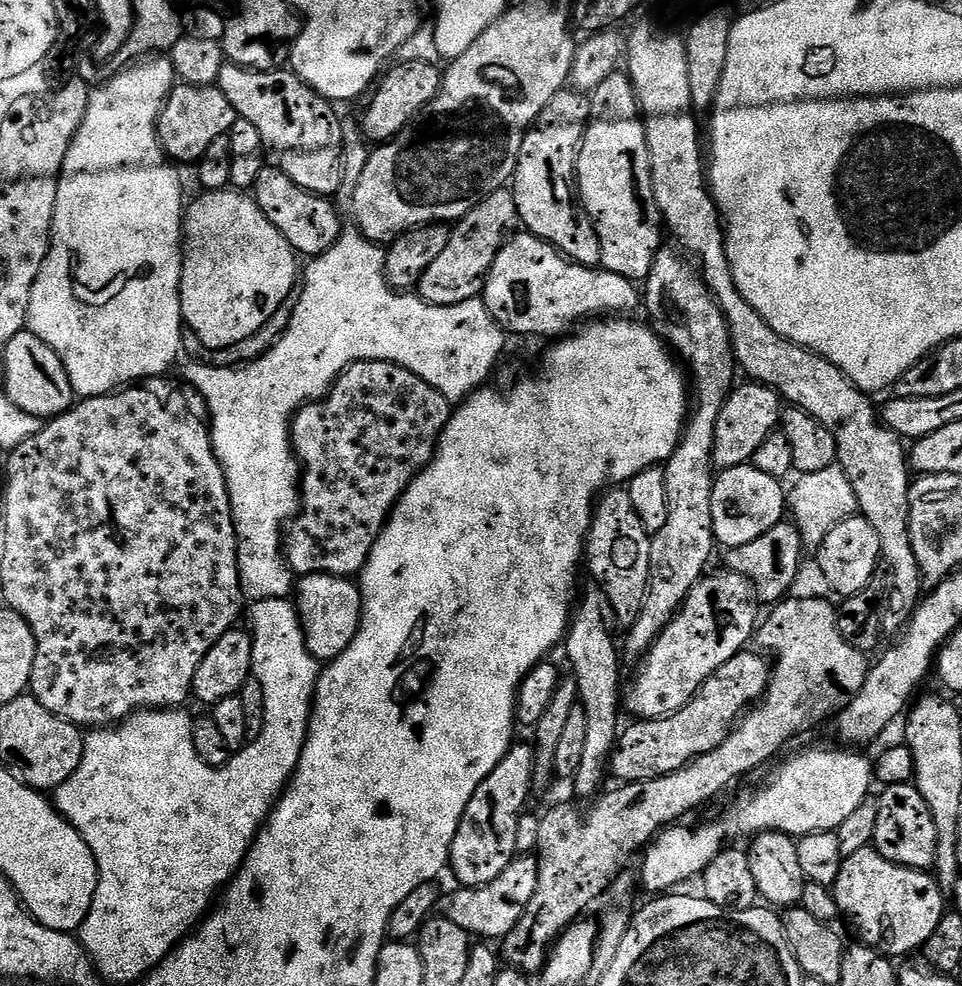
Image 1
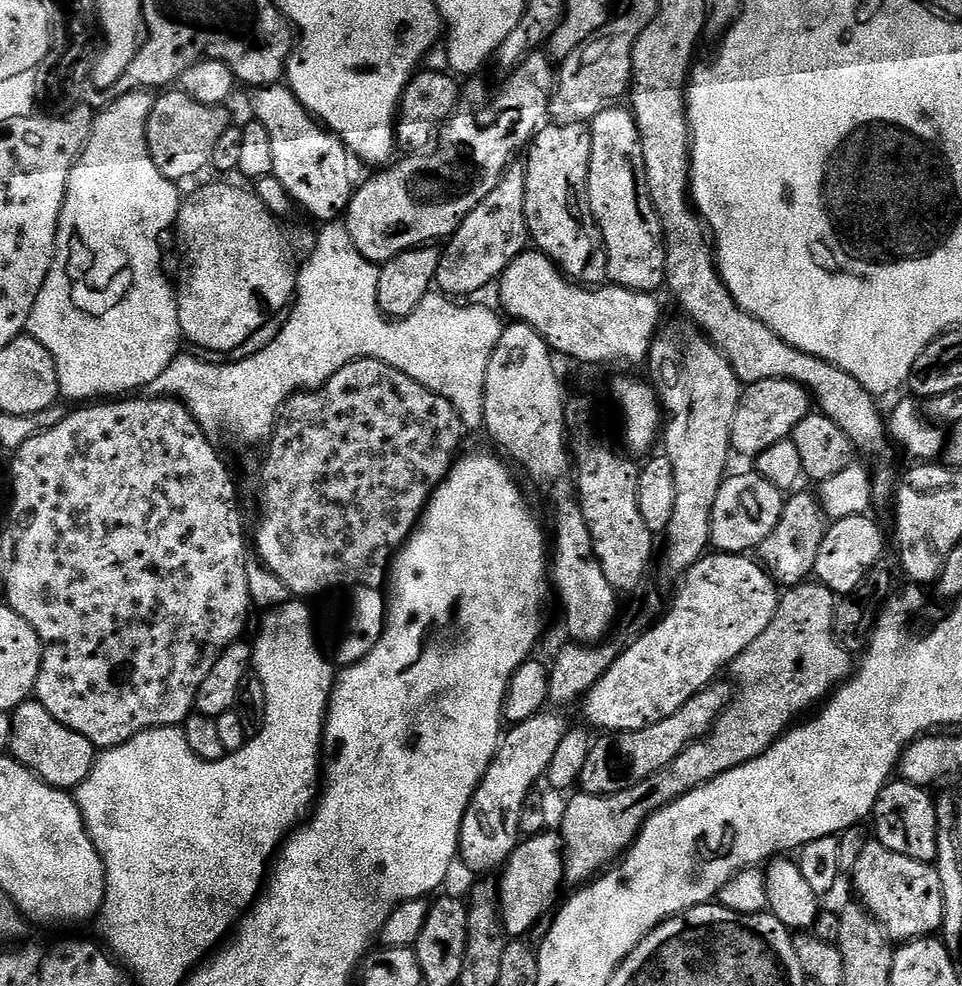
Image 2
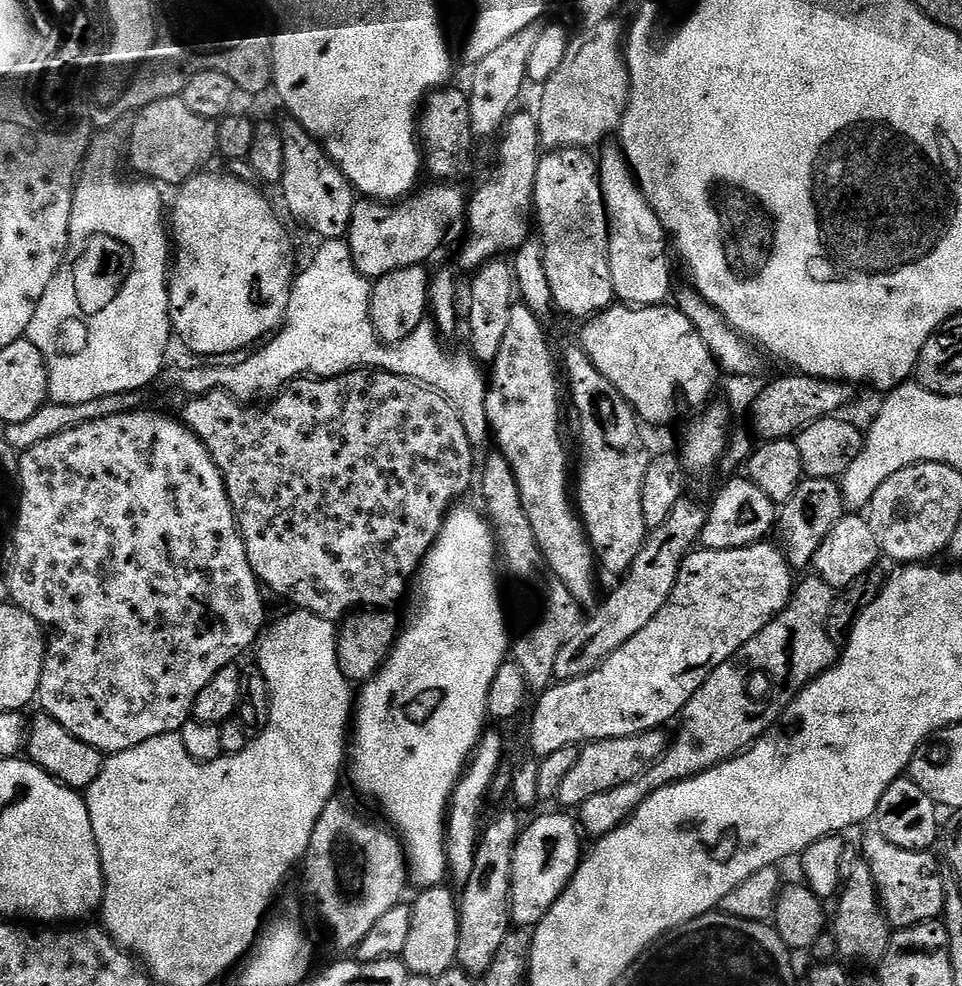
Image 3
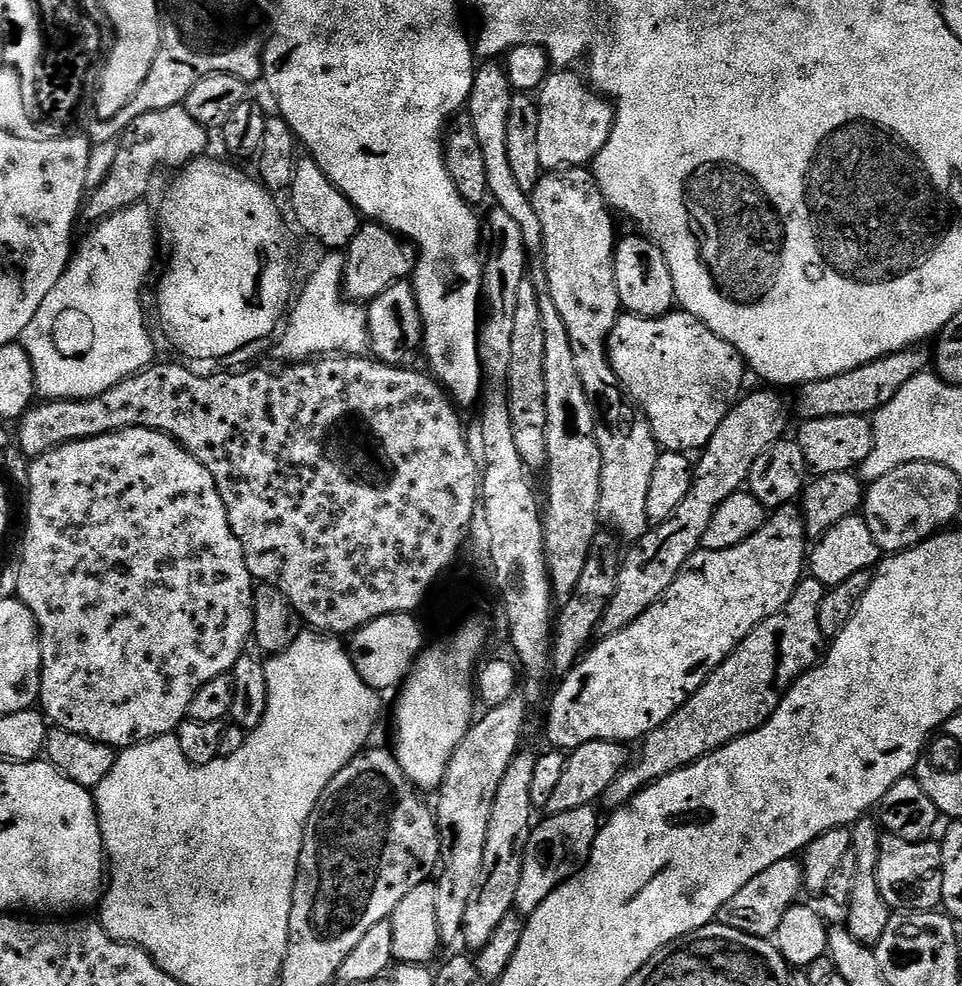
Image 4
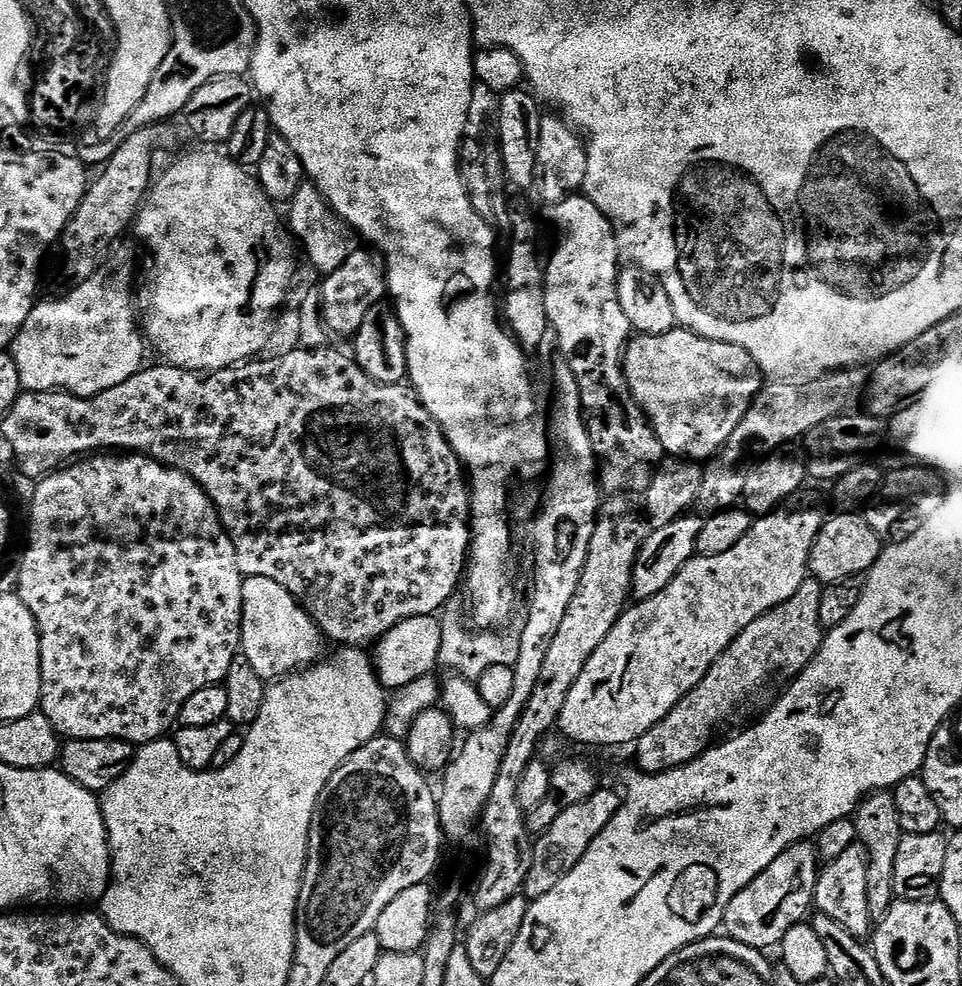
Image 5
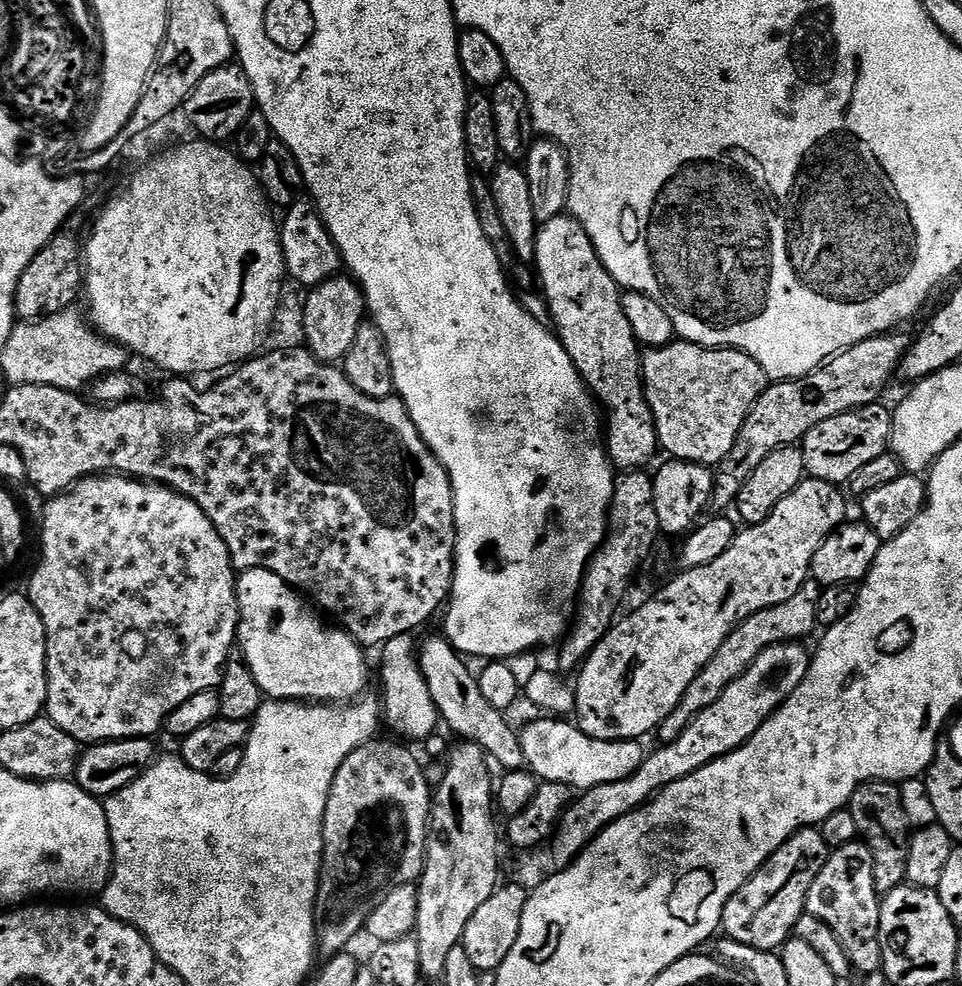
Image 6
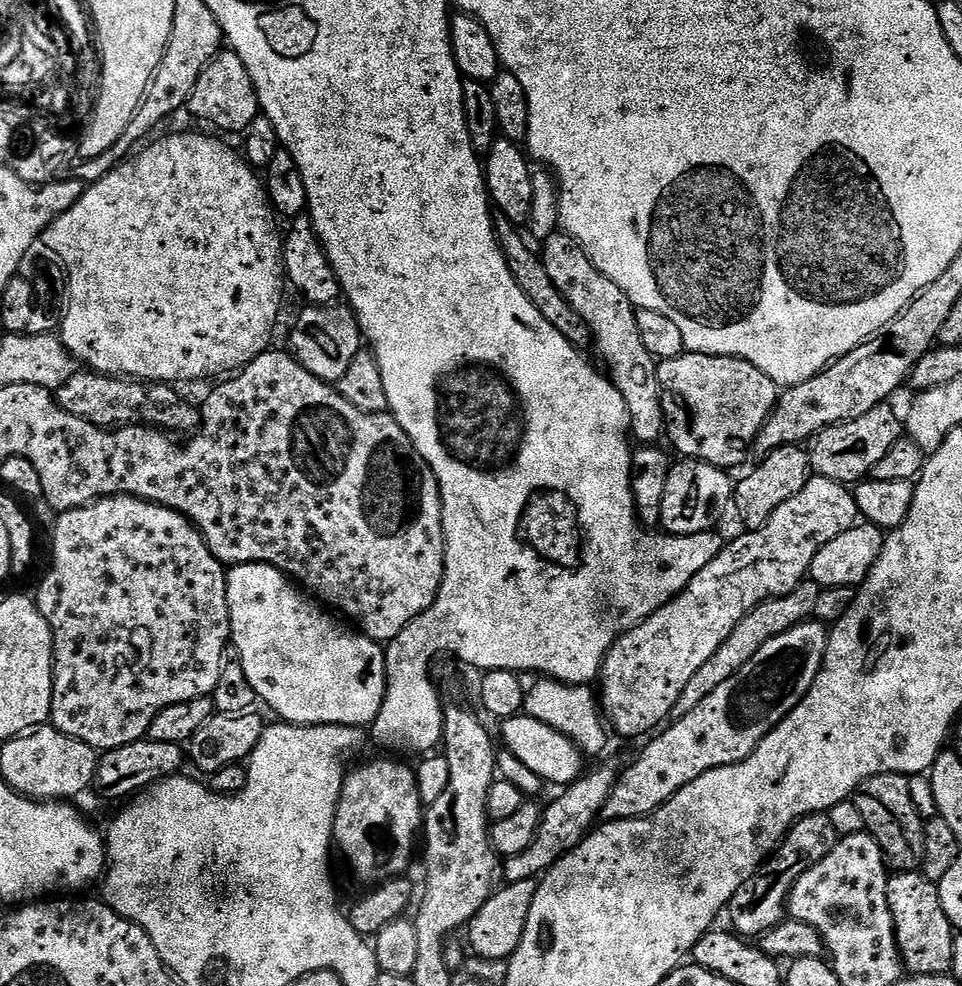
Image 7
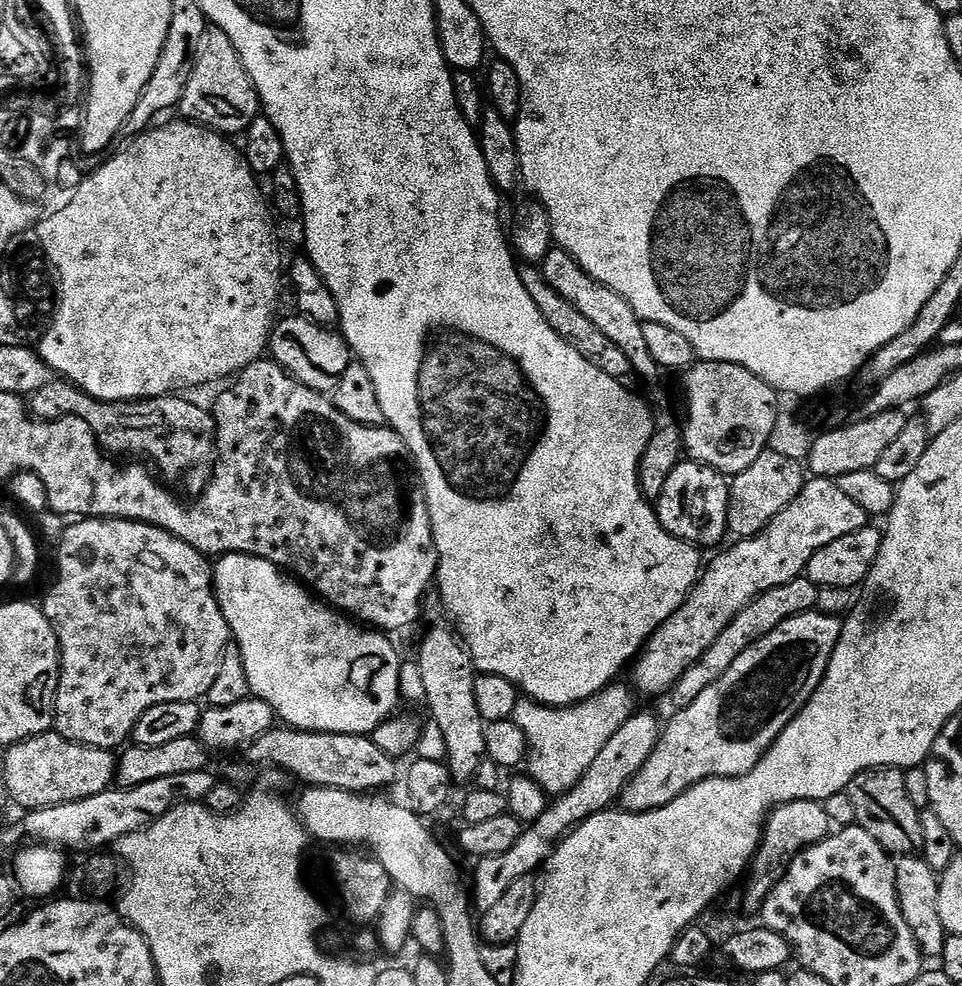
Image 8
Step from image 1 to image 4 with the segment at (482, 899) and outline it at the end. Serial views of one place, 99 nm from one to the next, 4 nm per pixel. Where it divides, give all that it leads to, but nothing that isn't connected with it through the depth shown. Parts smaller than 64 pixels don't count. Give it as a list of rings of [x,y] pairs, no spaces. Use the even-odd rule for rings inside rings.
[[[592,806],[570,810],[566,814],[548,816],[541,824],[539,821],[533,827],[528,849],[524,852],[522,882],[518,882],[515,911],[521,916],[531,916],[534,910],[538,910],[538,906],[542,906],[542,902],[546,902],[546,898],[550,898],[550,894],[554,894],[554,890],[558,890],[558,886],[576,875],[578,865],[587,860],[602,827],[602,816],[596,810]]]

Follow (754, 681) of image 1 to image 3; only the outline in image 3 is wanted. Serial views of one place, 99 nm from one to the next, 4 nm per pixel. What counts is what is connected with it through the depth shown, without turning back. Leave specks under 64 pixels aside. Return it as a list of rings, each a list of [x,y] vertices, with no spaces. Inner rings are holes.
[[[653,730],[643,732],[637,736],[627,736],[626,738],[614,738],[613,740],[594,740],[580,748],[578,762],[570,769],[570,774],[566,774],[566,779],[562,781],[562,786],[558,790],[556,800],[565,809],[576,810],[581,804],[585,804],[594,794],[602,794],[606,790],[614,790],[634,778],[638,778],[650,766],[659,762],[664,751],[669,746],[670,736],[667,731]]]

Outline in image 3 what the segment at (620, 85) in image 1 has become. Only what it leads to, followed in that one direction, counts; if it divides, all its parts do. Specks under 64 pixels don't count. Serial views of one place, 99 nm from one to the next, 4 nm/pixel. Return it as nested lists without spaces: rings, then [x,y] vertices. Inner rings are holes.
[[[619,146],[607,148],[605,147],[603,149],[605,152],[598,156],[598,171],[602,198],[608,211],[610,278],[613,280],[615,299],[638,308],[652,308],[655,304],[665,303],[674,292],[672,268],[668,265],[670,237],[664,231],[664,225],[656,217],[656,212],[648,199],[640,193],[640,184],[636,180],[636,175],[632,173],[632,165],[625,158],[623,148]]]

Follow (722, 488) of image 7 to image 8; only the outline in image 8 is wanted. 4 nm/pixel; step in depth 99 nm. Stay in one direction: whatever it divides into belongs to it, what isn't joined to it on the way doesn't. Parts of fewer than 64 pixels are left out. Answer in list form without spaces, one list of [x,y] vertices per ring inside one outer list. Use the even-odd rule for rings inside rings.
[[[685,459],[670,473],[662,494],[655,500],[656,516],[671,536],[707,550],[720,544],[728,530],[728,490],[730,480],[725,473],[719,472],[695,460]]]

